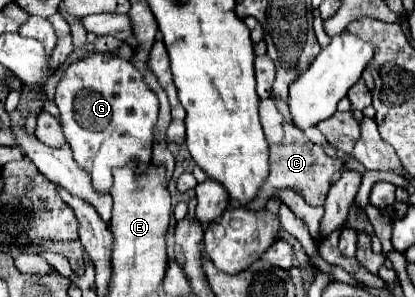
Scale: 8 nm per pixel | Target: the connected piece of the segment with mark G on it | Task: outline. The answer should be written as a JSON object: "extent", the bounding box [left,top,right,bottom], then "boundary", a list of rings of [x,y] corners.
{"extent":[55,54,159,192],"boundary":[[[111,54],[85,56],[81,62],[65,70],[57,86],[57,92],[55,92],[55,104],[61,112],[63,134],[65,134],[67,144],[73,150],[75,162],[93,178],[95,190],[109,192],[113,186],[113,168],[125,166],[129,160],[139,162],[139,168],[145,170],[145,166],[151,160],[153,128],[155,128],[157,114],[159,114],[159,102],[131,62],[111,56]]]}

